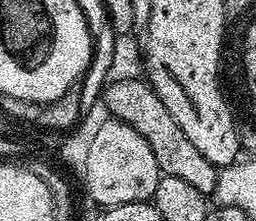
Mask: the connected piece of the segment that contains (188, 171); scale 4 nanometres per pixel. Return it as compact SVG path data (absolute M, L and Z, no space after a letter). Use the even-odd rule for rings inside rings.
M144 79L117 80L106 83L103 89L103 101L114 120L122 120L135 134L143 134L147 138L147 146L151 146L151 154L155 154L155 162L159 162L159 170L166 176L183 178L190 186L195 186L207 198L212 197L217 185L218 165L207 162L197 147L187 139L187 134L179 130L179 122L171 118L167 106L155 94L155 90Z

